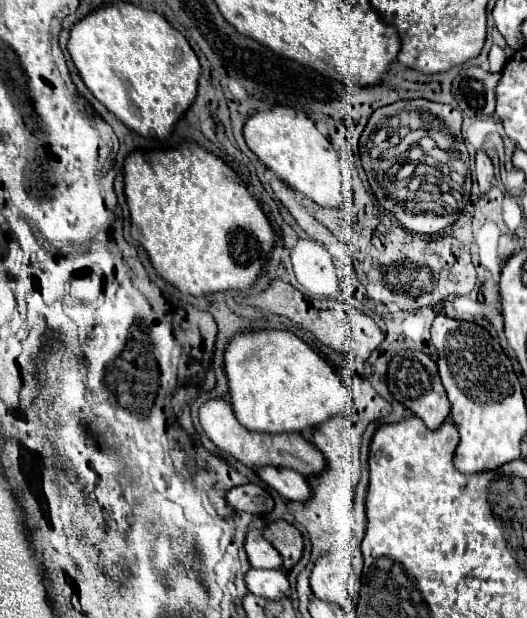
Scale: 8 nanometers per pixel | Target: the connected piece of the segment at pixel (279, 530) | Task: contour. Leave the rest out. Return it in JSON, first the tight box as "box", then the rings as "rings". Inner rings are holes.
{"box":[263,519,303,571],"rings":[[[283,519],[273,521],[273,523],[265,525],[263,537],[281,553],[283,567],[287,571],[301,559],[303,537],[301,537],[301,531],[297,527],[293,527],[291,523],[287,523]]]}

